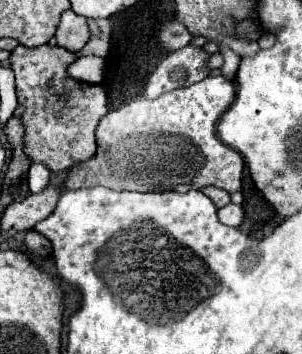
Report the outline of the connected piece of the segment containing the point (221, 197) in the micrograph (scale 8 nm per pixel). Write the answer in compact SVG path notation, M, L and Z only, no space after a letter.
M206 186L204 190L202 190L214 204L216 204L216 208L224 208L228 202L230 202L230 194L226 192L226 190L222 190L222 188L216 188L216 186Z

